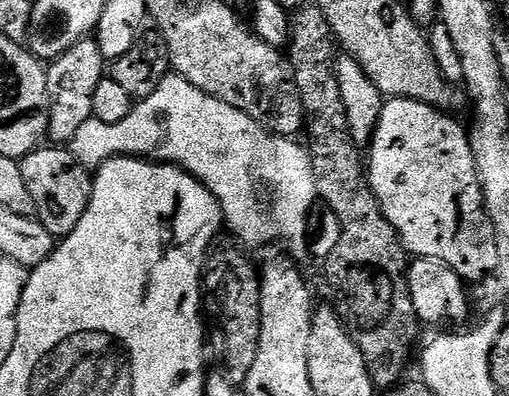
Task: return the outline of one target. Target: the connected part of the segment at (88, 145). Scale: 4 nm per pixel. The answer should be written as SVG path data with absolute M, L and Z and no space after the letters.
M168 73L154 93L139 99L126 119L117 124L105 124L93 117L86 121L68 143L68 149L89 170L99 169L114 157L143 157L175 164L195 176L219 200L227 230L242 242L243 247L260 248L281 239L286 243L285 251L295 261L302 262L308 256L308 218L317 205L319 194L307 147L299 145L295 139L274 134L244 112L205 94L178 73Z

